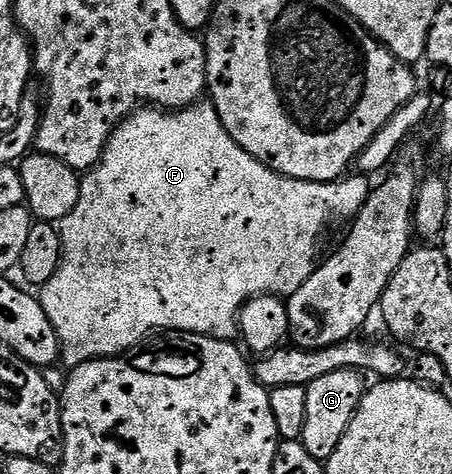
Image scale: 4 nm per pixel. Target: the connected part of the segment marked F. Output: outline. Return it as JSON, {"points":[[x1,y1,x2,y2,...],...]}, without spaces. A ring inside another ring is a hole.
{"points":[[200,101,178,109,140,109,133,112,121,120,109,137,98,165,80,178,77,205,73,205,73,213,66,215,57,224,59,240,63,246,63,260,59,262,57,273,53,273,53,277,49,277,49,281,37,291,39,304,45,309,45,317,49,317,49,325,53,325,59,338,62,366,74,369,94,359,122,355,138,347,156,331,192,332,195,335,211,335,215,339,234,340,239,329,239,311,248,299,256,295,289,297,301,289,305,281,309,281,320,258,319,238,326,233,327,226,334,219,347,221,359,214,373,190,372,184,367,183,370,183,368,176,362,173,351,173,332,183,309,182,278,175,245,153,245,149,241,149,241,145,229,137,225,125,221,125,217,109,210,101]]}

